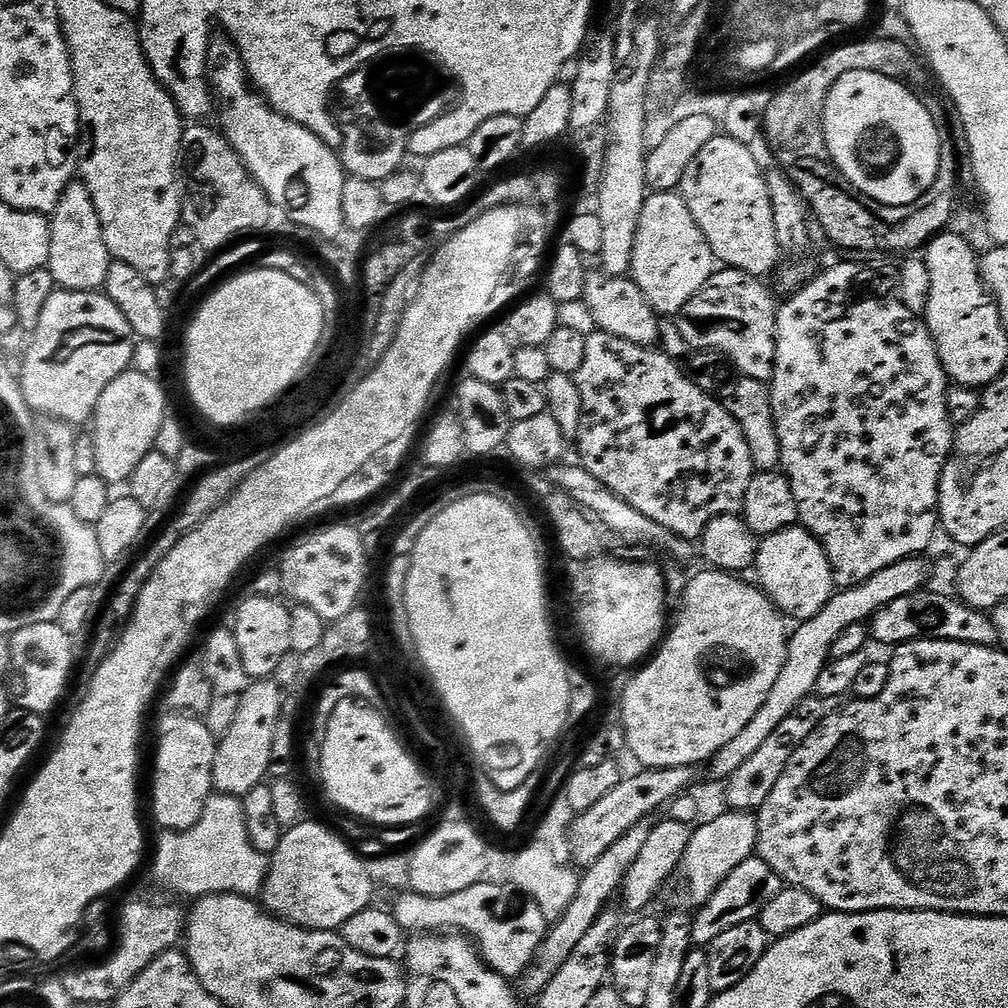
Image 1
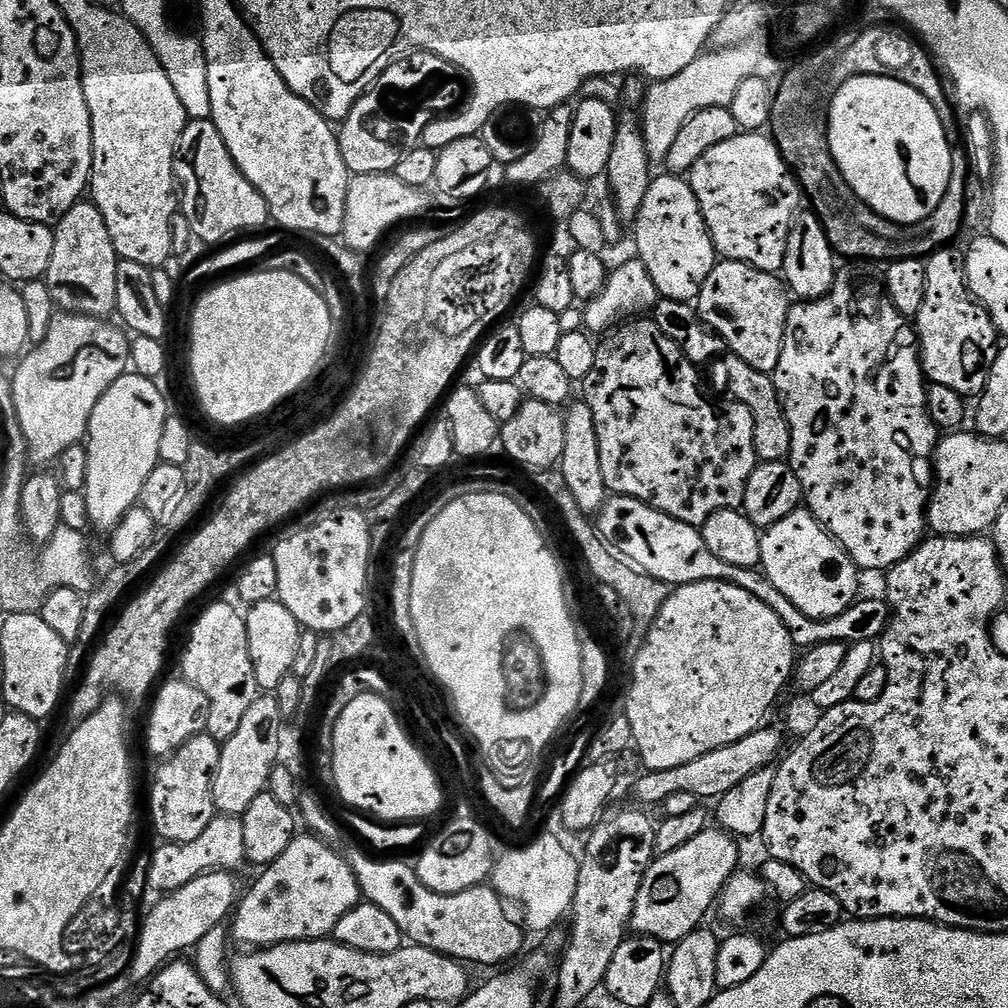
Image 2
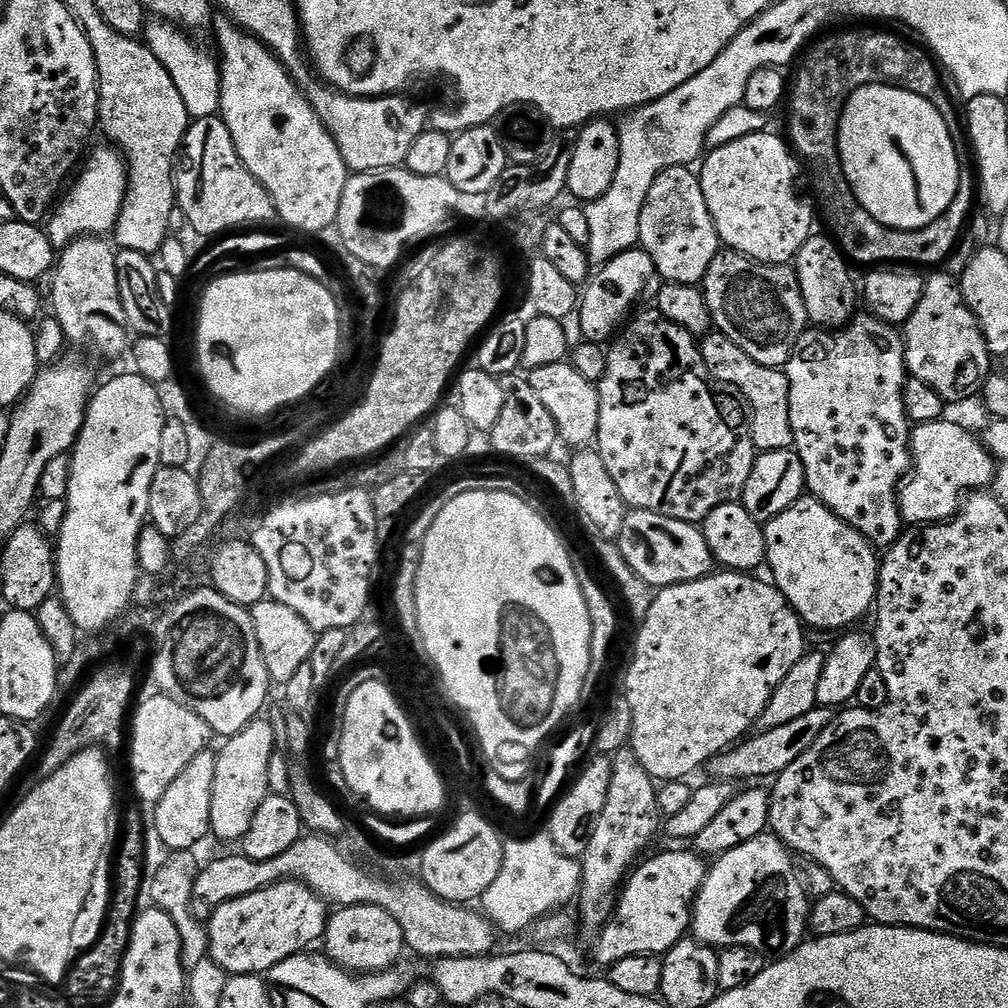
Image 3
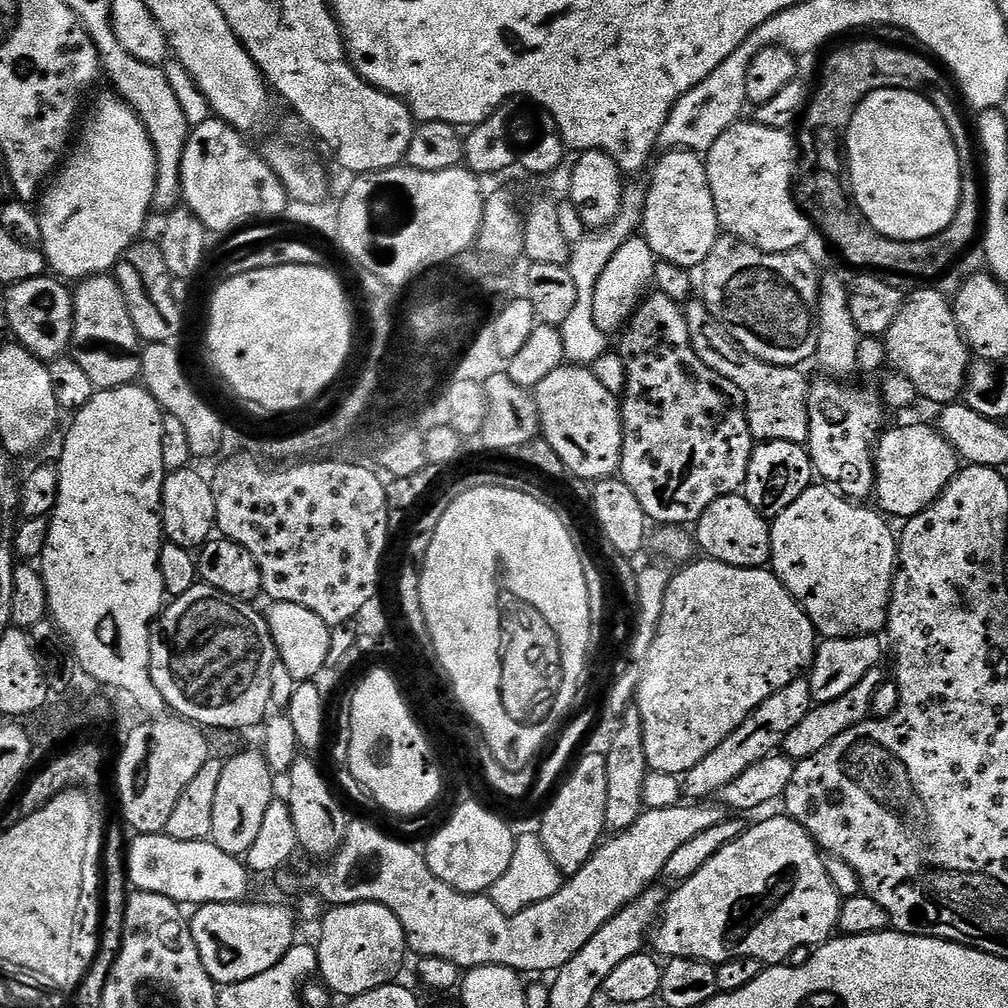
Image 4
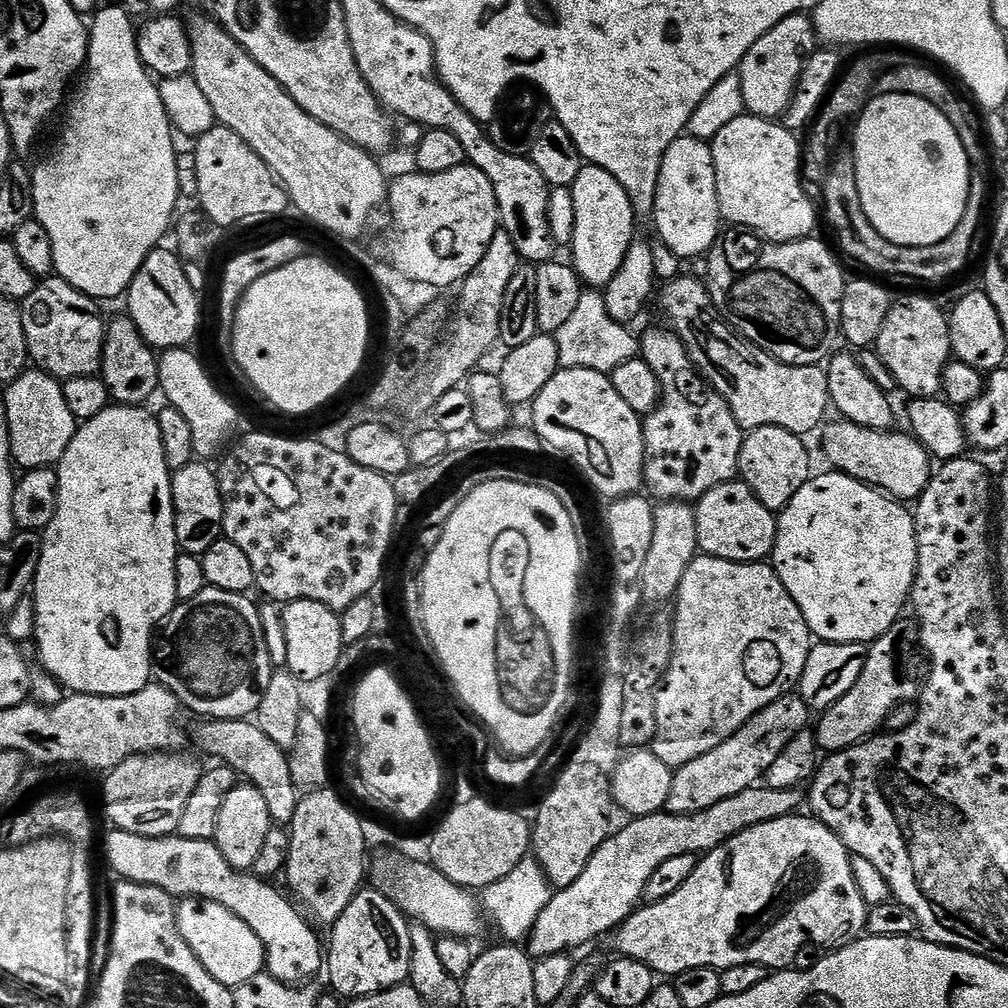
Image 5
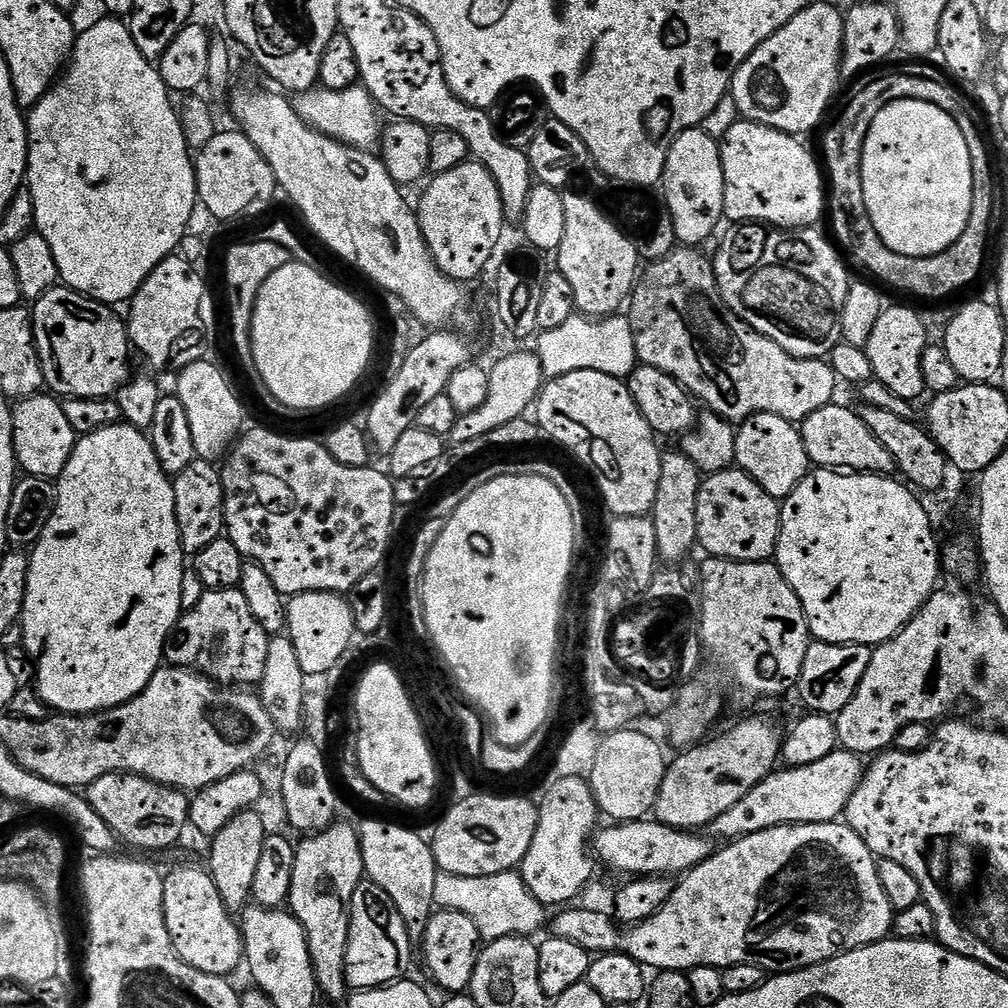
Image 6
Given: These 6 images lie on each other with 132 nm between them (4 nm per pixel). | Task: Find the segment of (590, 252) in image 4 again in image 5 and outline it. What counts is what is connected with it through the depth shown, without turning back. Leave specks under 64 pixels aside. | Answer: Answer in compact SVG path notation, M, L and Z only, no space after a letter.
M585 290L582 298L578 298L578 307L574 314L555 332L558 342L561 368L589 368L609 374L622 362L635 360L638 356L638 340L632 337L631 327L614 322L610 314L606 314L606 302L603 295L596 290Z

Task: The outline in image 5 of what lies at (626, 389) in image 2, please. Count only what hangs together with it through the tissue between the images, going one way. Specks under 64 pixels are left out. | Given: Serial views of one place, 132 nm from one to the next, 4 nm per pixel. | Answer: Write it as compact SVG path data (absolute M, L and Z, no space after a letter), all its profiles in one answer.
M652 328L638 340L639 355L660 383L660 405L642 420L643 487L660 502L695 502L720 484L737 479L746 432L738 426L728 403L696 371L696 363L675 332L663 331Z

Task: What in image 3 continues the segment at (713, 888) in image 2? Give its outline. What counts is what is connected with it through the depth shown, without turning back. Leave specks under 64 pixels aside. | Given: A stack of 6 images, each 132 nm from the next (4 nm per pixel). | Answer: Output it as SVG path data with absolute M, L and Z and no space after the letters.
M692 850L660 852L651 856L629 875L616 901L616 911L608 919L608 925L595 937L596 949L592 956L604 970L631 956L663 957L689 935L692 908L696 904L696 895L704 885L705 861Z

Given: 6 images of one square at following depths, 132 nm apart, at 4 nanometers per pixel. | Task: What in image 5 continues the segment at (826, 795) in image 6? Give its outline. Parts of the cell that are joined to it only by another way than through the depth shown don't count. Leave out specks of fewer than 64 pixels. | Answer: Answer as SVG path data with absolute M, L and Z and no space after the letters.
M753 786L742 790L742 794L734 794L734 798L722 798L722 802L714 802L714 806L694 814L674 814L665 810L629 819L625 828L617 832L615 829L608 840L598 846L590 862L586 862L586 870L578 874L578 882L559 889L546 910L538 914L526 940L528 955L539 958L559 952L571 953L572 948L580 948L607 932L608 935L613 933L630 913L636 911L650 874L654 874L666 858L678 858L678 854L699 857L714 851L739 832L762 822L791 816L796 795L793 789Z

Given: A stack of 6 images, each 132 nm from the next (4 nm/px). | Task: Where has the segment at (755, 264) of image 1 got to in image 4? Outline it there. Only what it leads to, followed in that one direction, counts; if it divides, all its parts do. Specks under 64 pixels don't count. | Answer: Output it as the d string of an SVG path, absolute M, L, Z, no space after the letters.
M737 122L716 139L706 154L704 169L714 198L721 229L727 235L753 244L763 252L794 252L805 247L814 225L797 204L794 173L798 168L798 144L783 128L767 128L755 122Z

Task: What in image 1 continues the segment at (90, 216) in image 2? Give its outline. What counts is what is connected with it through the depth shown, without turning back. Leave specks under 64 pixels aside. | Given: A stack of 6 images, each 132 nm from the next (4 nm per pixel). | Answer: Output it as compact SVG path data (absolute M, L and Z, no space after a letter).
M73 182L66 186L58 206L50 213L50 258L48 259L48 273L56 279L61 289L70 291L98 292L103 289L110 266L114 262L108 252L106 242L102 238L102 222L98 218L98 210L94 210L94 198L90 198L90 190L83 182Z

